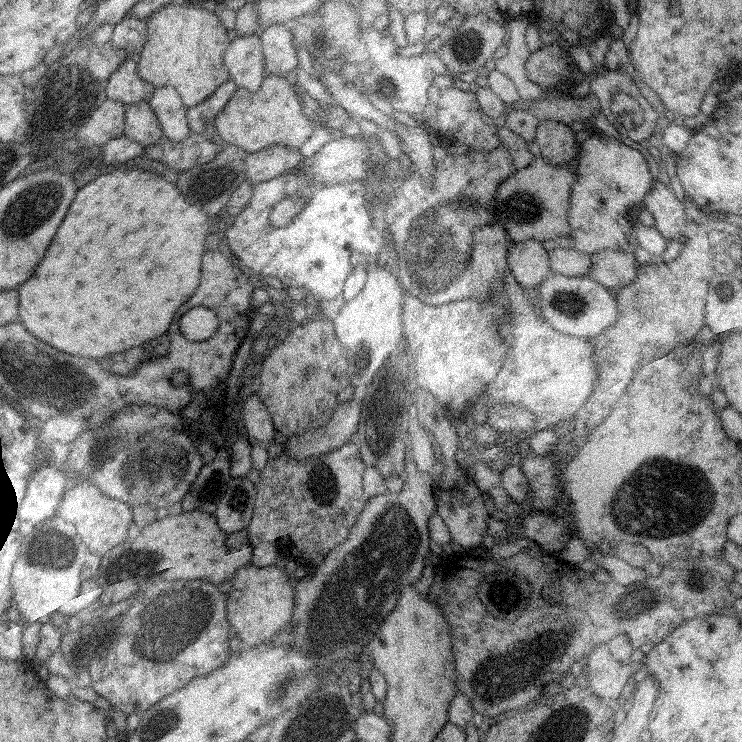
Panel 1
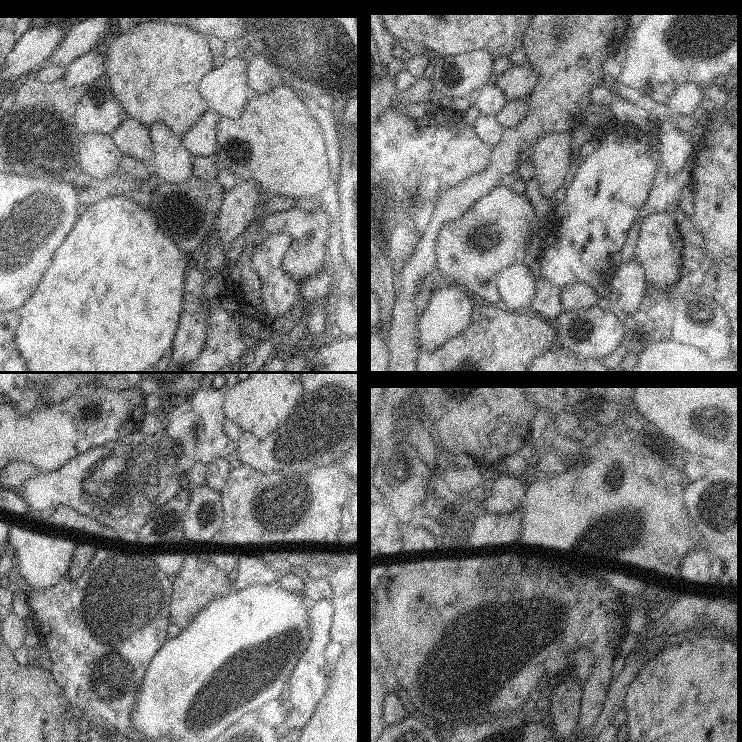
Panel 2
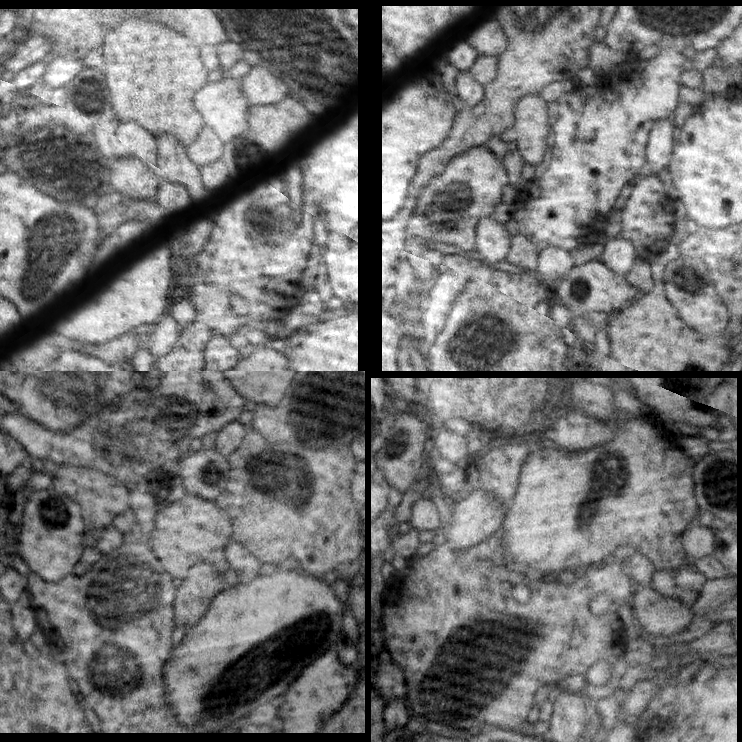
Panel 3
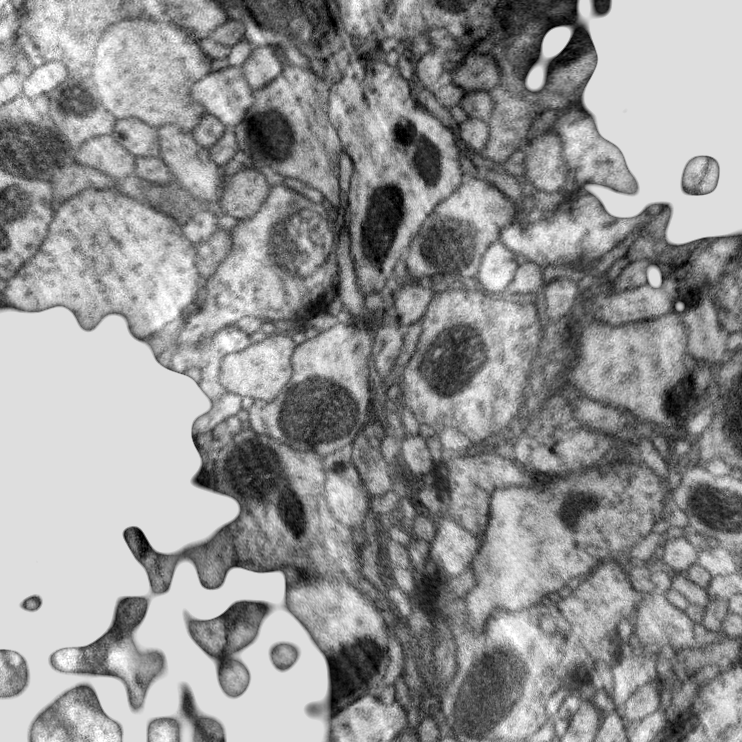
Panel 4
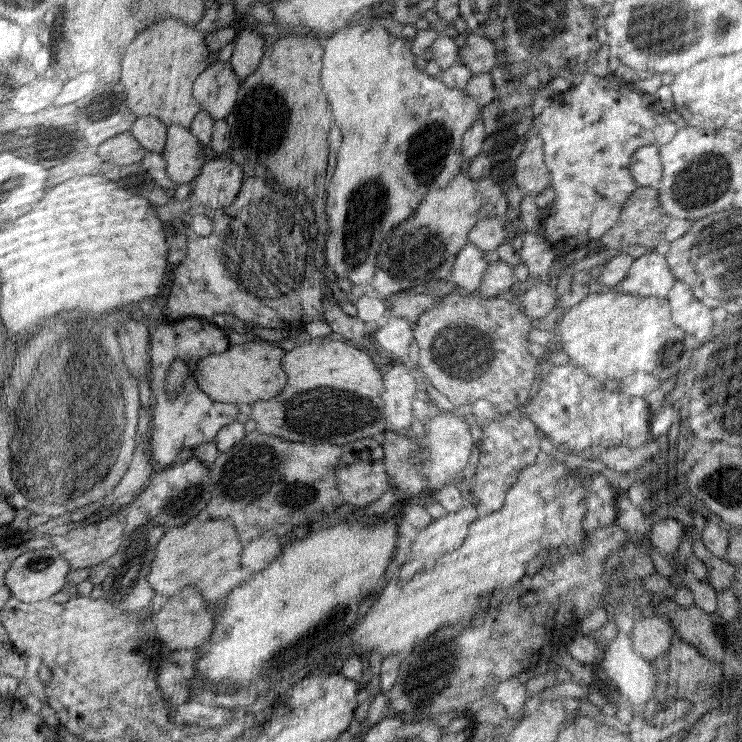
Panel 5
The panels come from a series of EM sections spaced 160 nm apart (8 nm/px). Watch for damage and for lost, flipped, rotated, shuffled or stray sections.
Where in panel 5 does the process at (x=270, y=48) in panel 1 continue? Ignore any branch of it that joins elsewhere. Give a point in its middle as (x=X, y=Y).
(x=248, y=53)

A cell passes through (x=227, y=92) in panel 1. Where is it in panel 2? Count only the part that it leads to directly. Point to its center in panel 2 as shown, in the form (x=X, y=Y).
(x=203, y=140)

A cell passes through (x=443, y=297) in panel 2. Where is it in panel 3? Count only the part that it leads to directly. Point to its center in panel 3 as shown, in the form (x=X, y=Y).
(x=447, y=286)

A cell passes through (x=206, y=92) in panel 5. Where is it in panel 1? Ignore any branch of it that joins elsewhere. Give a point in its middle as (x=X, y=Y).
(x=244, y=60)

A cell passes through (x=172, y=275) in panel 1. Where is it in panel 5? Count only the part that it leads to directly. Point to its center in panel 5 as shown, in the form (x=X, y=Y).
(x=93, y=237)

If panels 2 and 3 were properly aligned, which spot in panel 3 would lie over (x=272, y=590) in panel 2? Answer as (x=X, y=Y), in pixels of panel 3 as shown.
(x=283, y=594)

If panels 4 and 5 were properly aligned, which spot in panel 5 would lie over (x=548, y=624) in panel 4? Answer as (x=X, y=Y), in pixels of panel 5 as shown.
(x=530, y=601)

